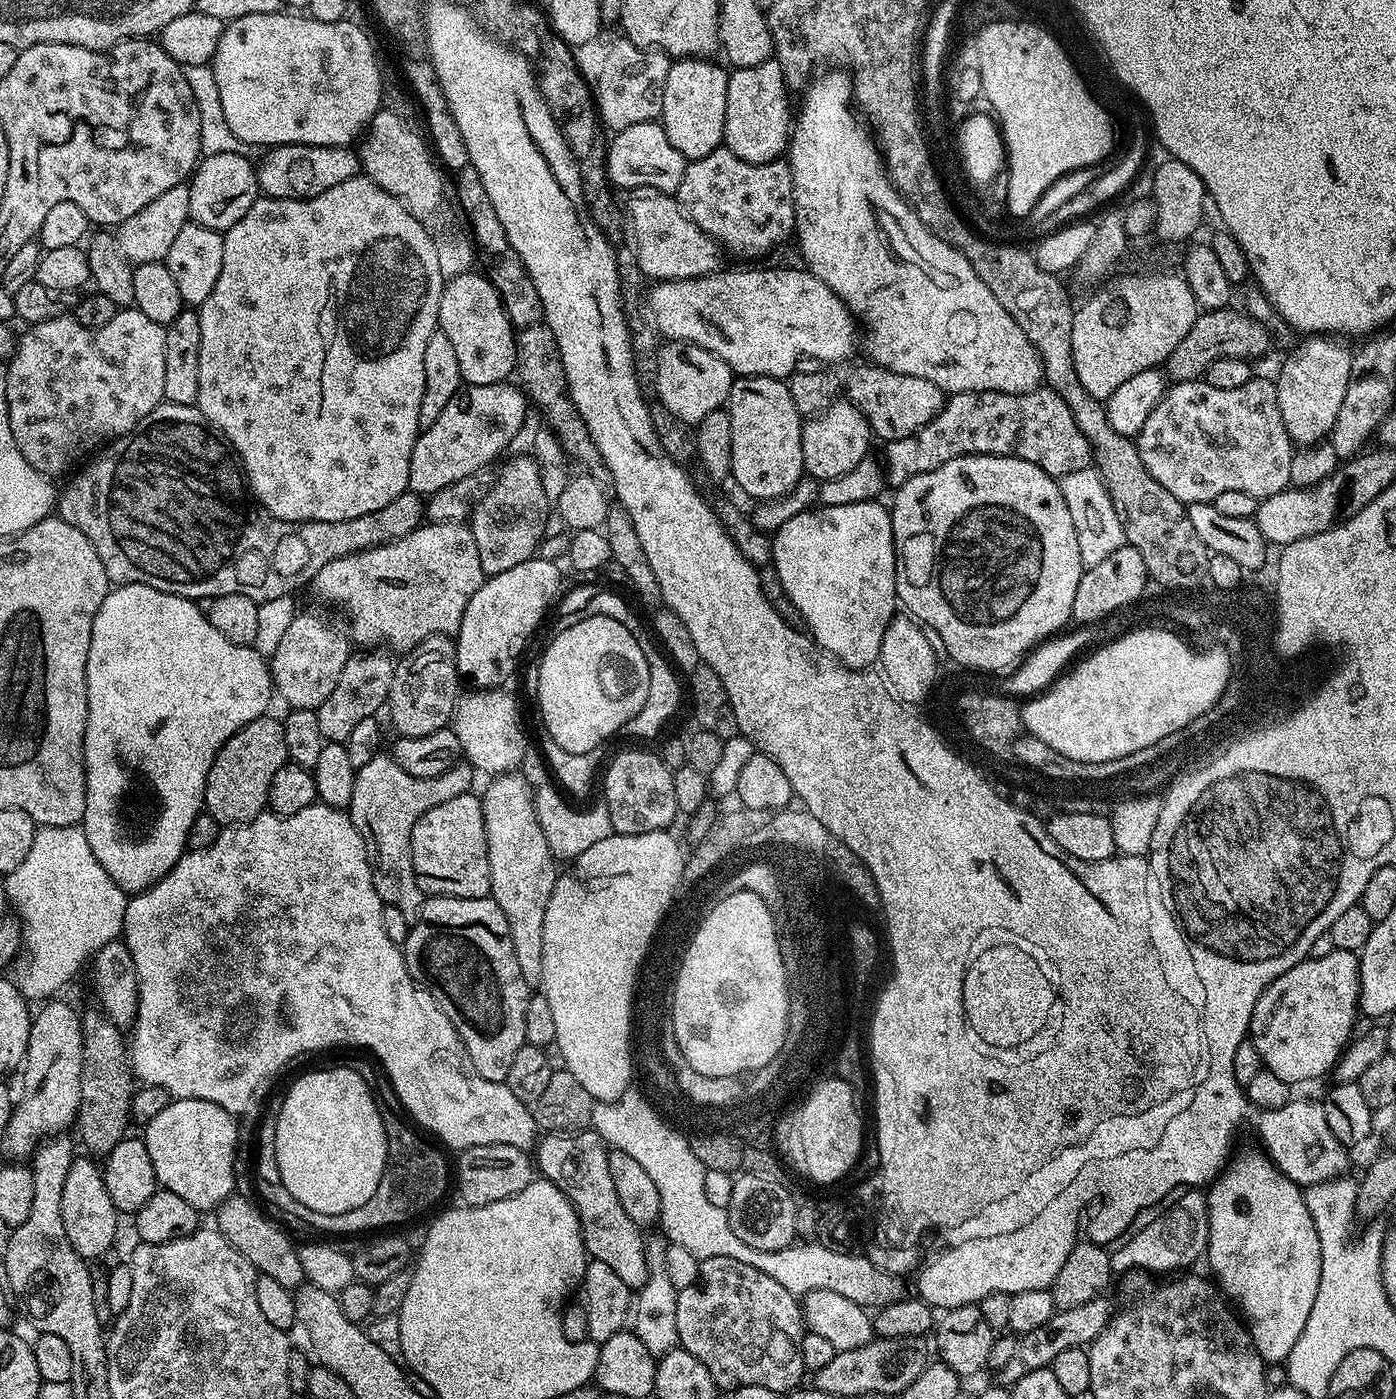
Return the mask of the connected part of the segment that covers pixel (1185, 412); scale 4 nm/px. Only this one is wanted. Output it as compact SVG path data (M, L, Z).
M1253 376L1245 385L1233 389L1219 389L1201 379L1177 381L1165 391L1158 406L1146 418L1136 441L1139 457L1151 477L1186 506L1213 503L1219 494L1229 490L1245 491L1261 500L1290 486L1295 449L1286 433L1282 412L1278 407L1276 384L1271 377Z

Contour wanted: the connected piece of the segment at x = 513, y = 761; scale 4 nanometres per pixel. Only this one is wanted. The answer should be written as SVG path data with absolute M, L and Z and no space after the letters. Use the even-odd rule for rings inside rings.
M503 687L472 690L469 696L461 695L456 701L456 713L452 716L450 727L458 738L463 759L477 773L512 774L524 760L524 724L520 721L520 704L510 693L504 691L508 690Z

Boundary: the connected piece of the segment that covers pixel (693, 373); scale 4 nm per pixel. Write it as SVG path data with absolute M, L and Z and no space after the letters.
M669 340L656 360L656 396L683 424L695 426L706 414L725 407L732 389L732 367L710 350L684 340Z

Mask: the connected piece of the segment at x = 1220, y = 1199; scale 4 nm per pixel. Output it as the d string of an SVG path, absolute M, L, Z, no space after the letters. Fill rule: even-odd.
M1263 1163L1248 1164L1245 1168L1225 1167L1212 1181L1206 1192L1206 1235L1208 1264L1212 1267L1211 1275L1215 1283L1221 1293L1242 1313L1258 1354L1265 1365L1272 1366L1283 1365L1287 1361L1290 1350L1294 1350L1294 1342L1298 1342L1302 1330L1306 1330L1306 1318L1310 1318L1310 1310L1314 1310L1314 1298L1318 1298L1322 1250L1314 1218L1310 1218L1310 1210L1306 1210L1301 1185L1286 1178L1286 1174L1279 1172L1271 1163Z

